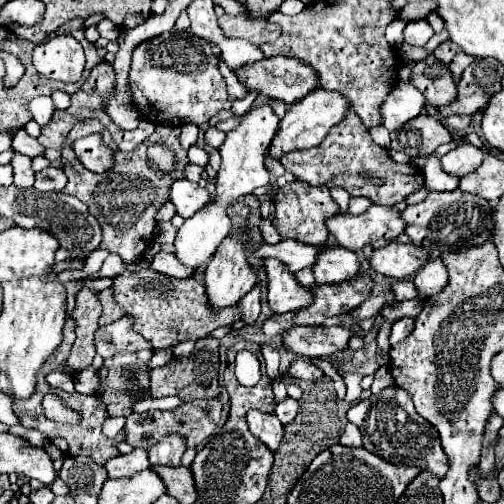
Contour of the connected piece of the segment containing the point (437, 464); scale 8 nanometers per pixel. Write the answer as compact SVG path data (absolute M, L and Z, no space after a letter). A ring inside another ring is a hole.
M387 387L377 395L361 399L349 409L347 419L361 429L363 447L379 455L381 459L395 465L435 471L439 479L447 475L447 455L439 445L439 433L415 411L411 395L407 395L407 391L403 391L401 387Z

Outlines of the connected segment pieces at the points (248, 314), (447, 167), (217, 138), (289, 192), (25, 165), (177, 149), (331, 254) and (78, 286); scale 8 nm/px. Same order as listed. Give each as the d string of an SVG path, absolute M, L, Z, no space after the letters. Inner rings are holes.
M253 287L239 303L237 303L237 307L239 307L239 311L243 311L243 323L245 325L253 325L255 323L255 319L259 317L259 313L261 313L261 303L259 303L259 299L261 299L261 291L259 291L259 287Z
M463 143L455 149L451 149L447 155L441 157L441 165L443 165L443 171L453 175L453 177L463 177L471 171L475 171L481 161L485 157L485 151L473 147L471 143Z
M209 127L209 131L205 133L205 143L209 147L219 147L225 138L226 134L223 131L219 131L219 129L215 129L215 127Z
M297 179L297 181L279 189L279 193L275 197L273 225L279 231L281 239L295 239L299 243L319 247L329 237L329 231L325 227L325 219L335 213L339 213L339 205L331 199L329 187L311 187L309 183L303 183Z
M15 151L11 165L13 165L13 175L15 175L15 185L23 187L23 189L31 187L35 181L35 173L31 169L31 159L27 159L27 155L19 155L19 151Z
M159 125L157 133L151 135L149 141L145 141L141 147L137 147L137 149L133 149L129 153L113 151L115 165L113 165L113 169L109 169L105 173L89 171L81 163L73 163L73 165L65 165L63 163L63 170L68 177L68 183L63 189L63 193L76 197L80 196L79 199L87 207L91 207L91 215L99 219L99 225L103 229L101 249L119 253L125 263L131 263L137 255L143 255L147 245L151 245L151 239L153 239L153 233L155 233L155 225L157 225L155 223L155 213L167 201L167 191L169 191L171 181L184 178L184 168L189 163L189 160L187 150L179 145L179 131L181 131L179 127ZM153 143L159 143L163 147L168 147L177 155L176 169L170 172L169 175L167 172L161 171L161 169L152 169L147 162L147 159L149 159L147 147L153 145ZM68 173L74 173L74 175L68 175ZM71 176L77 177L69 178ZM78 177L79 179L83 177L82 196L80 194L80 181L77 184Z
M325 243L311 271L315 275L315 283L343 283L357 275L359 257L355 251L347 251L337 243Z
M67 281L65 283L65 293L67 293L67 313L73 311L75 307L75 295L77 291L83 289L83 281Z

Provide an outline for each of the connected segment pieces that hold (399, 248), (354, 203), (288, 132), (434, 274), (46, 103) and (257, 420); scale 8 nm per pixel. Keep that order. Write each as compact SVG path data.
M389 243L373 251L369 265L375 273L385 277L405 279L425 265L425 255L427 251L415 243Z
M351 197L348 212L353 215L360 215L365 212L372 202L366 197Z
M317 89L307 93L303 99L299 99L297 103L293 103L289 107L289 111L285 113L285 117L281 119L279 125L279 135L272 140L269 146L269 153L273 159L281 159L283 153L293 151L293 149L309 149L319 145L327 131L337 125L343 115L349 111L349 101L345 95L339 95L337 91L327 91L327 89Z
M441 257L431 259L423 269L419 269L413 283L415 283L421 299L427 299L427 297L439 293L447 285L447 267L443 267Z
M35 97L29 103L29 111L39 125L47 125L55 113L55 105L53 105L51 97Z
M249 411L245 415L249 431L261 439L271 451L275 451L283 439L283 425L273 413L263 413L263 411Z

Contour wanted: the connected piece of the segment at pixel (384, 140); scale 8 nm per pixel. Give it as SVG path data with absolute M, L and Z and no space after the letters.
M379 125L373 128L370 128L369 133L373 139L376 139L376 143L385 149L390 149L391 139L389 131L385 127Z

